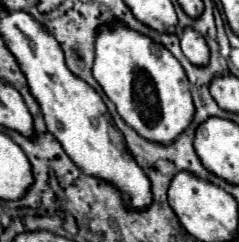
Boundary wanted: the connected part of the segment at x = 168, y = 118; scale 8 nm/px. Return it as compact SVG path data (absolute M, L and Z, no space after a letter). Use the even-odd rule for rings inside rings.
M124 24L100 28L96 36L96 60L92 72L104 94L116 104L116 110L122 120L150 142L164 146L172 144L172 140L176 140L176 136L180 136L194 120L196 108L190 96L190 82L186 78L184 68L180 68L180 62L164 46L154 44L148 36L142 36Z

